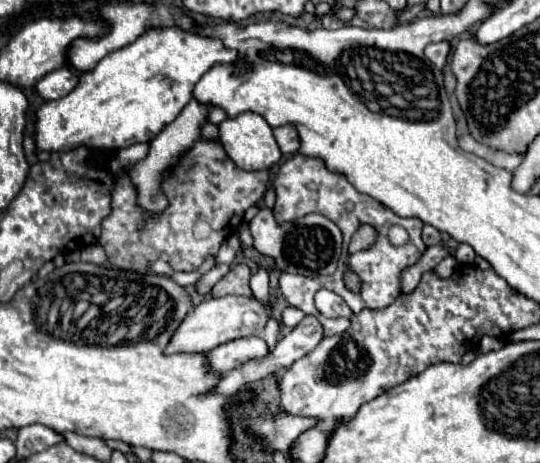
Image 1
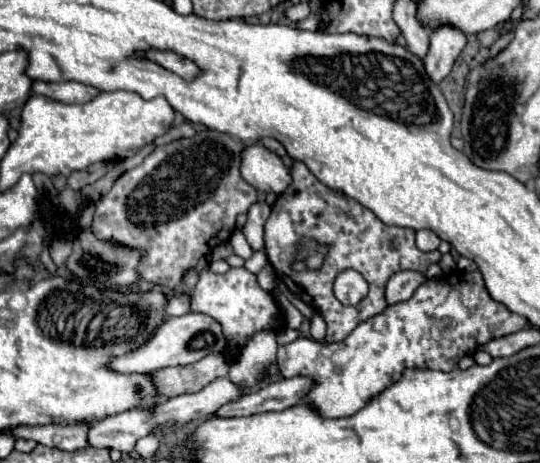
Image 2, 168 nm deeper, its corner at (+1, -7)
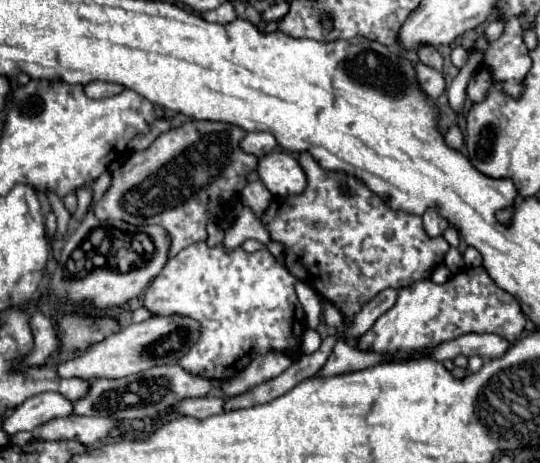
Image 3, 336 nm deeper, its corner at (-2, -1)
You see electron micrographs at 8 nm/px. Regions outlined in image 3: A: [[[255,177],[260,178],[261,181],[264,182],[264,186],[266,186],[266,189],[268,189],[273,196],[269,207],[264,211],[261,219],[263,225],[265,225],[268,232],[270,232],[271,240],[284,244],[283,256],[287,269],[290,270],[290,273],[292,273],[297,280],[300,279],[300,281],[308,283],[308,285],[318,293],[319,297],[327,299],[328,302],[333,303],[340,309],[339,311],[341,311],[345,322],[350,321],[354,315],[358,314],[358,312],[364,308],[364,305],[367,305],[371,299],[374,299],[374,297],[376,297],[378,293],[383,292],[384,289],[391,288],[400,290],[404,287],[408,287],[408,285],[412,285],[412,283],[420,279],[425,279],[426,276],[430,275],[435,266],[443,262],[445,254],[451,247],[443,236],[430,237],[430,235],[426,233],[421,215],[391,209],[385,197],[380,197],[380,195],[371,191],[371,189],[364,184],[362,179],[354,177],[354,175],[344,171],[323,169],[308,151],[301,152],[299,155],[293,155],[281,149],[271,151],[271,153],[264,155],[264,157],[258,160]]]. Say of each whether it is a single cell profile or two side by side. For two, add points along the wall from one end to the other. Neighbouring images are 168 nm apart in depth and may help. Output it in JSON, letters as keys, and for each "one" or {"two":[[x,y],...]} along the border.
{"A":{"two":[[296,155],[295,157],[306,175],[307,184],[305,188],[296,195],[273,197]]}}

